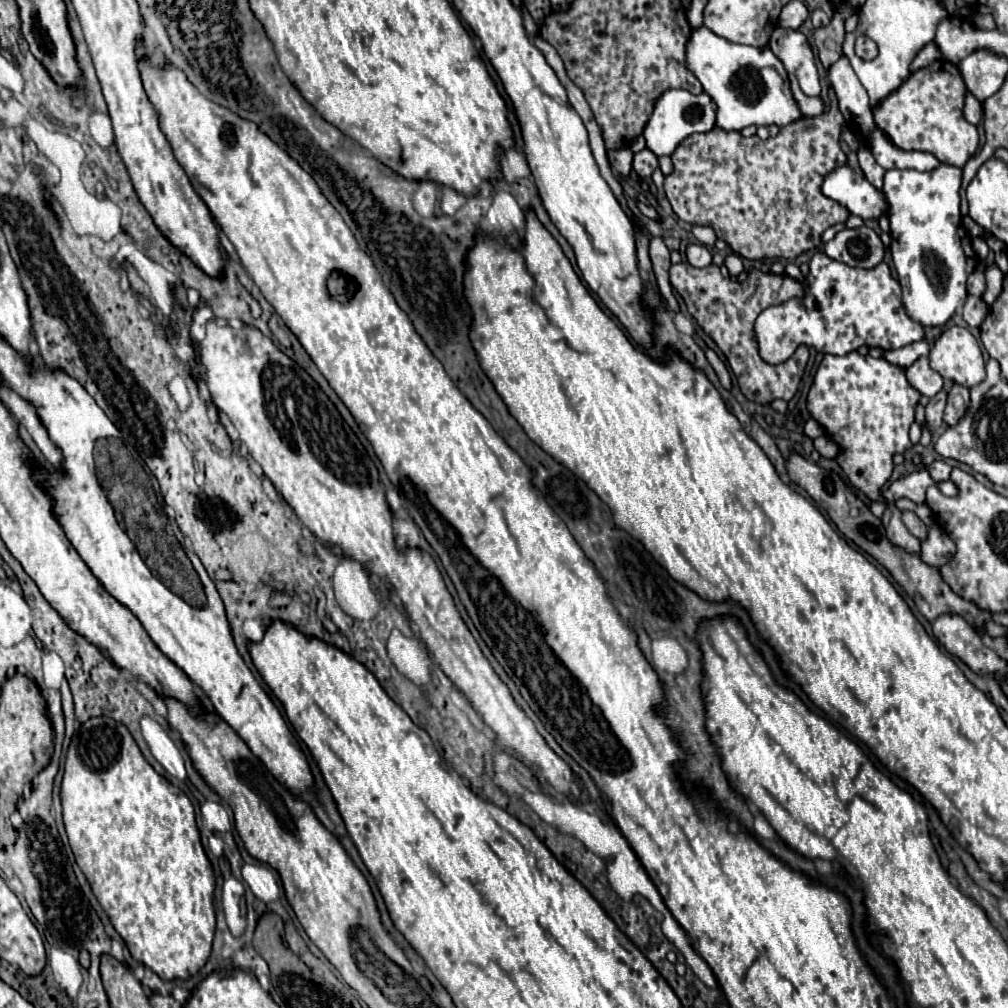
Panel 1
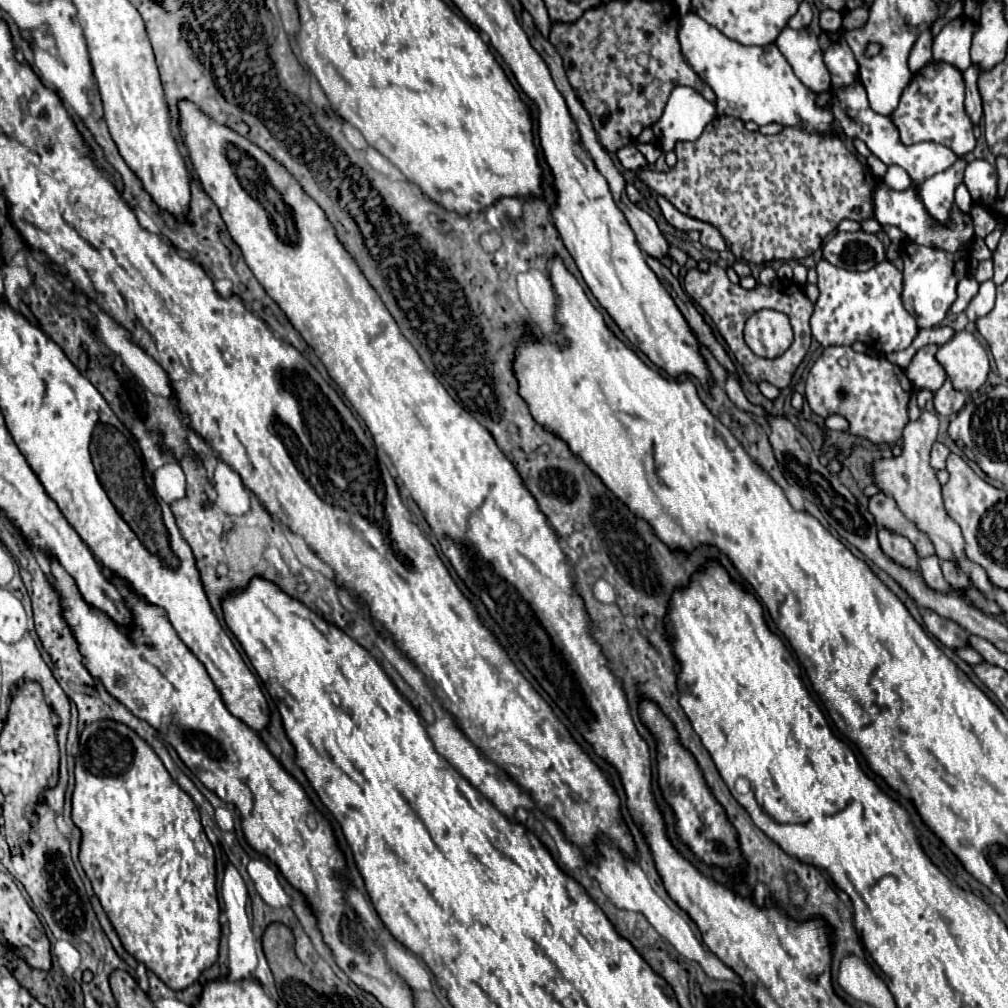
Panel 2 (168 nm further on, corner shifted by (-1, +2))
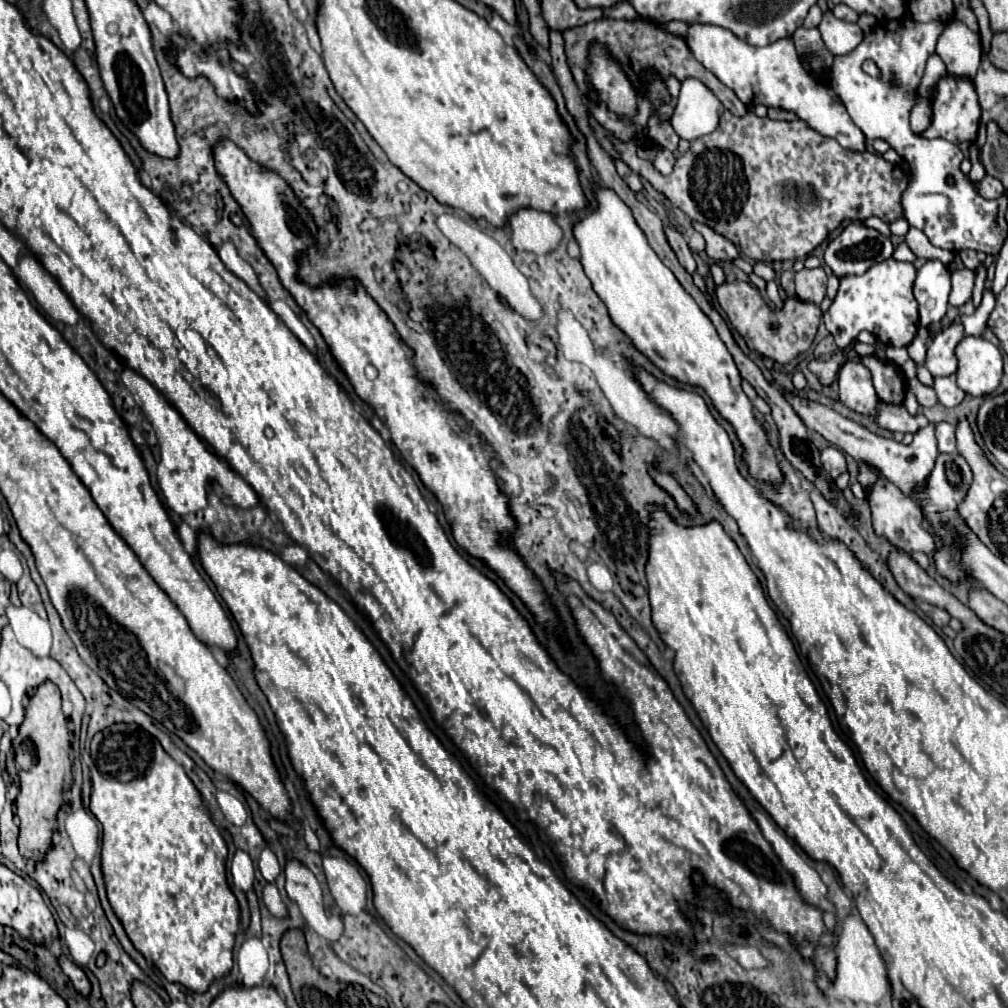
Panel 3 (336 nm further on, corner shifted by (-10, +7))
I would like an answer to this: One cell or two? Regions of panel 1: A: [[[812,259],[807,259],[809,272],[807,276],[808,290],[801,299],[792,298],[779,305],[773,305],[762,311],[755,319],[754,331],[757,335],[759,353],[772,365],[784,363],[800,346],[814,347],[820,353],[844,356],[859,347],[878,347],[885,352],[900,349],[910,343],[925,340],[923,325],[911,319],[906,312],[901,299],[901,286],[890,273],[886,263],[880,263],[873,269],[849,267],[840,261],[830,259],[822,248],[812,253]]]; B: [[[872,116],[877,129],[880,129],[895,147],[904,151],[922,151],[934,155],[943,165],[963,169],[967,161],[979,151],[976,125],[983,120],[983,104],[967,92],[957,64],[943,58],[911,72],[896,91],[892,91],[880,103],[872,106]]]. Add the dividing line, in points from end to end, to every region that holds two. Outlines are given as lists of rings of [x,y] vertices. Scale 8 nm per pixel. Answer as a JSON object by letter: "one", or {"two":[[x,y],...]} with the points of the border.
{"A":"one","B":{"two":[[967,92],[964,97],[963,116],[975,126]]}}

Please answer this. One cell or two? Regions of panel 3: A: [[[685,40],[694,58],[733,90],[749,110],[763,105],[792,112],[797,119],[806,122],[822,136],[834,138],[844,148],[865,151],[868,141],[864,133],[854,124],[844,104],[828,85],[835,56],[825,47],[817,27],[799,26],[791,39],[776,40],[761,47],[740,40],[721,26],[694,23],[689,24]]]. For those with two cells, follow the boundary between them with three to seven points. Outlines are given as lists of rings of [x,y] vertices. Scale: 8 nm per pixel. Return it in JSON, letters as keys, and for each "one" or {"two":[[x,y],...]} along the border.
{"A":{"two":[[791,39],[801,65],[818,81],[827,84]]}}

